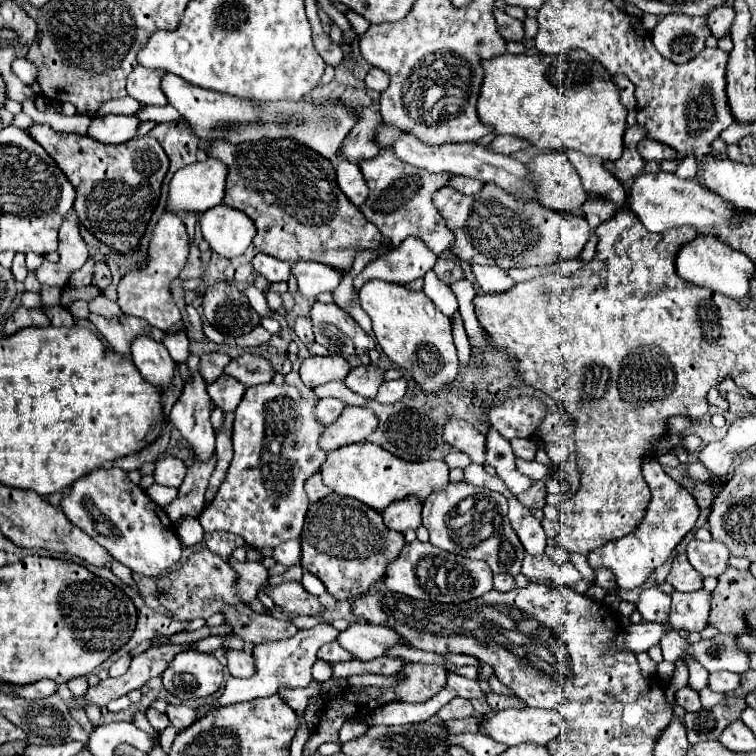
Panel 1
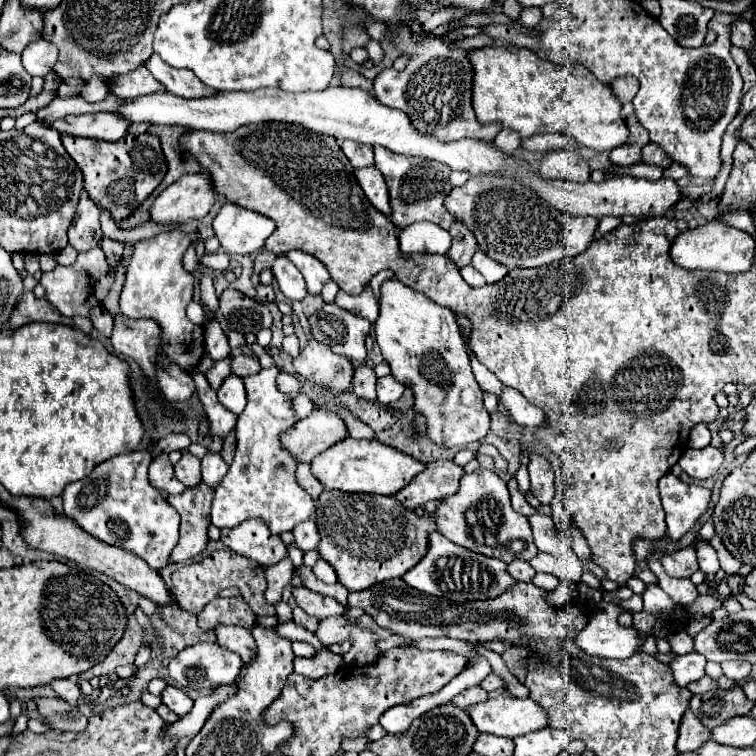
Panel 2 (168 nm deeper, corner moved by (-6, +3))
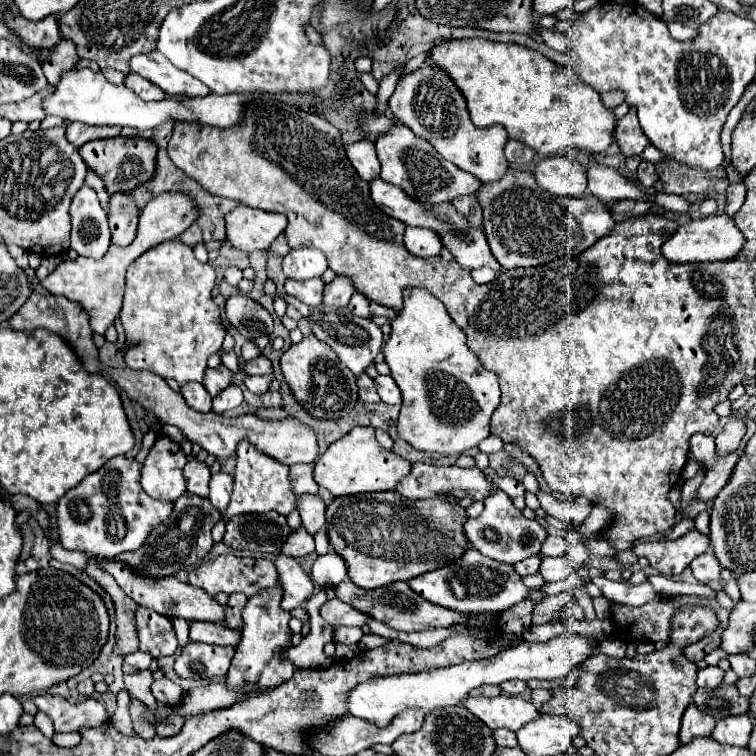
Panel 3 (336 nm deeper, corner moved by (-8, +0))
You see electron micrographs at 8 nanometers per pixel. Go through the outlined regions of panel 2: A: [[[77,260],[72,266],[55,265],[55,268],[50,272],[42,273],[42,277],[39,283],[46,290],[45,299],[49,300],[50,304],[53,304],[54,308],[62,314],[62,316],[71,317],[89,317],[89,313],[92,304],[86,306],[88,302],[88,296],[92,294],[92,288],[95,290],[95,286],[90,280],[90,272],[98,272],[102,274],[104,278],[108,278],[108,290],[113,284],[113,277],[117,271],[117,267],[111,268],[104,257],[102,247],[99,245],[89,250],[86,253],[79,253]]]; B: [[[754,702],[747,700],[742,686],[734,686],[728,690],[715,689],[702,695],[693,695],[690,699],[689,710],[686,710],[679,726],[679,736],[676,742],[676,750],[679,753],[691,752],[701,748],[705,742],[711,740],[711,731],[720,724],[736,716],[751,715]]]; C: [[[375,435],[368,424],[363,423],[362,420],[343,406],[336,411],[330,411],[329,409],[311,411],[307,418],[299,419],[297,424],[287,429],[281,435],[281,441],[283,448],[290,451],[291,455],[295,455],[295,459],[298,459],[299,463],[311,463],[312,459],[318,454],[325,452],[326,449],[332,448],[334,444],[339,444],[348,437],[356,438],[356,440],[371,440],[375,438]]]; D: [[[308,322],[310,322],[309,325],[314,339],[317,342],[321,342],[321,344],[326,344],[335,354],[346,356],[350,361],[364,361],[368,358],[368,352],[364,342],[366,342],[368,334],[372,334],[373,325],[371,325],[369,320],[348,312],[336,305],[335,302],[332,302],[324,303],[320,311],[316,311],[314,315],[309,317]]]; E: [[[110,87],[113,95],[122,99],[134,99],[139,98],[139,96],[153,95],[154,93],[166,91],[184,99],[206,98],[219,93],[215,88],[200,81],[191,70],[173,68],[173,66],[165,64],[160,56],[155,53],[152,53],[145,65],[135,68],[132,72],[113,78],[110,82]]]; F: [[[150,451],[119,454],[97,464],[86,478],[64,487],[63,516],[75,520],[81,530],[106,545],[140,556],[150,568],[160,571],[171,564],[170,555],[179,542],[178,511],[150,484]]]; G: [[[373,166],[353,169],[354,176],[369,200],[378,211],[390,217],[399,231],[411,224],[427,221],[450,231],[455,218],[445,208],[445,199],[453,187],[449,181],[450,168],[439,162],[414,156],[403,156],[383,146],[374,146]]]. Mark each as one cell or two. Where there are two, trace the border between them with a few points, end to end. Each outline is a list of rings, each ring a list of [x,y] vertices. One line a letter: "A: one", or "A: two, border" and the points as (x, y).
A: one
B: two, border (689, 708), (699, 720), (710, 731)
C: two, border (336, 411), (345, 424), (349, 436)
D: one
E: two, border (145, 64), (149, 72), (167, 90)
F: one
G: two, border (373, 166), (379, 171), (385, 181), (390, 206), (389, 215)

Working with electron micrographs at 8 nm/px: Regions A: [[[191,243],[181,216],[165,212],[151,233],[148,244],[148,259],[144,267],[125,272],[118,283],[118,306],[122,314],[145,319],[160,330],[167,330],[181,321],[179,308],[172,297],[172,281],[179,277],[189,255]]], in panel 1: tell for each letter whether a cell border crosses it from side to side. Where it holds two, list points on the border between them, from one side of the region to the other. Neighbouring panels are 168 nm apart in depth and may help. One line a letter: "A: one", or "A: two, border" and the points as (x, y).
A: one

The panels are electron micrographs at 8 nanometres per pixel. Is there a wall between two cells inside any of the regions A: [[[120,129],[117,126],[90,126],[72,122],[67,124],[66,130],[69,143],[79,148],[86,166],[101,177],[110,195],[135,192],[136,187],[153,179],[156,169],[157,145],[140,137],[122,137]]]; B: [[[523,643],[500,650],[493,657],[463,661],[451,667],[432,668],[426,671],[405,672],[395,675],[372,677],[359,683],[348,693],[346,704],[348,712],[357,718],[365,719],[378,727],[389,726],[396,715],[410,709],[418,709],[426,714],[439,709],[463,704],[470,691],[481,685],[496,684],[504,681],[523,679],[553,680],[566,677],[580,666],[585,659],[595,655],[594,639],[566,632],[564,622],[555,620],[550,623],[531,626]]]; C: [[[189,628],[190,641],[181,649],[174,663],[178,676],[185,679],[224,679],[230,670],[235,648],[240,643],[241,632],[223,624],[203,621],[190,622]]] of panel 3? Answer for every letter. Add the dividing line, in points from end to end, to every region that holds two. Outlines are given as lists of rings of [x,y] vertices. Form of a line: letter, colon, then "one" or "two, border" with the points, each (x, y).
A: two, border (119, 136), (94, 139), (78, 147)
B: two, border (565, 632), (546, 641), (529, 641), (526, 639)
C: two, border (190, 640), (220, 645), (231, 644), (234, 648)

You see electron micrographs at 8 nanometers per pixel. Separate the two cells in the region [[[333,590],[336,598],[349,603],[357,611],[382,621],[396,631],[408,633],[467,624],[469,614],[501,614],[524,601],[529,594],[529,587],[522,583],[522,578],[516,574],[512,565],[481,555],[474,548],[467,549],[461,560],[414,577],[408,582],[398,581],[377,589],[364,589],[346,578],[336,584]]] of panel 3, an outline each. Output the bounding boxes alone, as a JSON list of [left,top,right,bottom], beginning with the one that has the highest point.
[[408,548,529,614],[333,578,469,633]]

